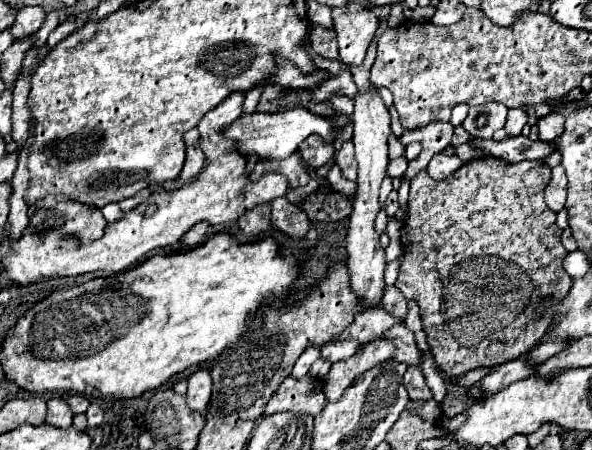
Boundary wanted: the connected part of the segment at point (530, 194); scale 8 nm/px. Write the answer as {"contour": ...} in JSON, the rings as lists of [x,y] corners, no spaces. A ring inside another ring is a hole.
{"contour":[[[483,156],[471,162],[465,162],[457,172],[453,172],[451,176],[443,178],[443,180],[433,180],[427,170],[419,172],[413,180],[411,180],[411,192],[409,192],[409,206],[407,206],[407,214],[401,226],[401,244],[403,244],[403,252],[401,252],[401,268],[399,268],[399,278],[397,278],[397,288],[401,290],[401,294],[409,300],[415,300],[419,304],[419,312],[421,312],[421,320],[423,320],[423,330],[427,334],[427,342],[431,348],[431,354],[437,362],[437,366],[447,374],[447,376],[461,376],[473,368],[479,366],[495,366],[507,360],[515,360],[523,354],[527,354],[537,342],[541,342],[541,338],[545,336],[545,330],[549,326],[549,318],[537,318],[533,320],[533,310],[537,310],[537,306],[541,306],[541,298],[565,298],[565,292],[569,292],[569,286],[573,284],[573,280],[569,278],[569,274],[563,268],[563,260],[567,256],[563,244],[561,244],[561,228],[555,224],[557,222],[557,212],[549,210],[543,198],[543,192],[547,188],[551,180],[551,168],[543,166],[539,160],[523,160],[517,164],[509,164],[503,162],[501,158],[495,156]],[[491,342],[503,342],[505,344],[505,352],[497,358],[487,358],[485,350]]]}

